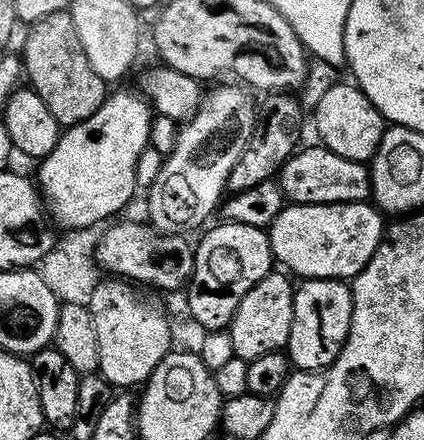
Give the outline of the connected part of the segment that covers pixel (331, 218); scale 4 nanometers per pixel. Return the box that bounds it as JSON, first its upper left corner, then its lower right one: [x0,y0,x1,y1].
[266,202,386,282]

